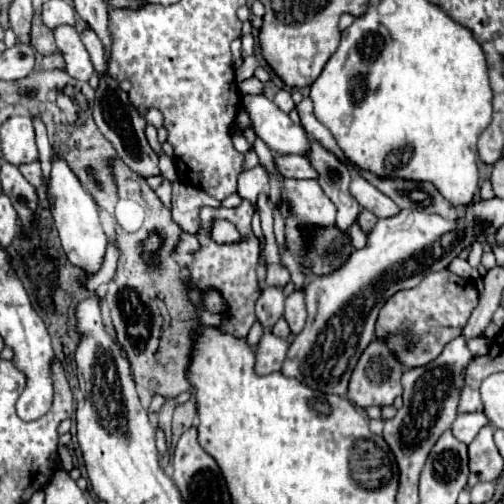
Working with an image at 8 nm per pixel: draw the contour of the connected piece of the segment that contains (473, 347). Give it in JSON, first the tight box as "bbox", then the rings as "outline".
{"bbox":[469,337,489,355],"outline":[[[473,337],[469,343],[469,351],[473,353],[473,355],[485,355],[487,351],[489,351],[489,339],[487,337]]]}

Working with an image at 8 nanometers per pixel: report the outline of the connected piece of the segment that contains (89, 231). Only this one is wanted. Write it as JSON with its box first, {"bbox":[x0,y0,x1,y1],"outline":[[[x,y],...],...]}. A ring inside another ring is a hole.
{"bbox":[47,151,107,273],"outline":[[[57,151],[51,153],[51,179],[47,185],[47,195],[49,195],[51,215],[53,215],[55,227],[59,231],[63,251],[69,257],[69,261],[73,265],[81,267],[85,273],[99,271],[101,263],[103,263],[105,249],[107,249],[107,237],[103,233],[95,201],[85,191],[85,187],[77,179],[77,175],[69,169],[67,161],[57,155]]]}

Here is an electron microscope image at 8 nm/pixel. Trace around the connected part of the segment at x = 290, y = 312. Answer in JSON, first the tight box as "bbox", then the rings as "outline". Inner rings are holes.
{"bbox":[285,291,307,335],"outline":[[[293,291],[287,299],[285,299],[285,321],[289,323],[289,329],[293,335],[301,333],[301,329],[305,327],[305,319],[307,319],[307,309],[305,309],[305,301],[303,301],[303,291]]]}

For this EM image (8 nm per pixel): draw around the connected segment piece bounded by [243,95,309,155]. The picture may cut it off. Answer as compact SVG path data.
M247 95L243 97L243 103L257 137L265 141L273 155L307 155L307 133L303 127L295 125L273 101L269 101L265 95Z

